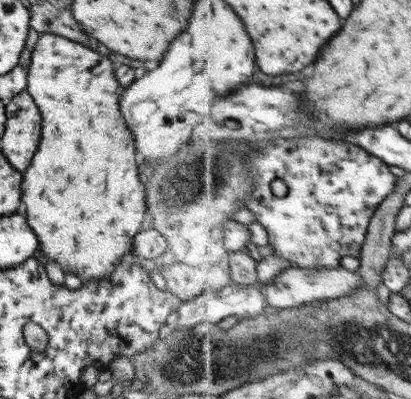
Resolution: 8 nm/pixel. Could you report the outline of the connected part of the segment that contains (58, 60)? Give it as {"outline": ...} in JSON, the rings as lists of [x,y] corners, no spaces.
{"outline":[[[43,33],[38,36],[34,48],[31,50],[24,91],[32,97],[32,101],[38,108],[42,120],[37,150],[33,158],[31,158],[27,169],[22,172],[21,184],[19,184],[19,187],[21,187],[21,201],[23,201],[23,207],[25,207],[24,219],[26,225],[37,237],[38,251],[44,254],[46,260],[49,259],[49,261],[57,263],[63,273],[69,271],[69,273],[77,275],[81,282],[99,281],[99,279],[103,279],[103,277],[113,273],[115,263],[119,263],[119,259],[125,253],[133,252],[133,236],[143,230],[141,229],[141,223],[147,220],[145,192],[143,192],[143,186],[137,176],[138,158],[134,149],[134,138],[118,111],[117,99],[119,99],[119,95],[117,95],[117,83],[115,83],[115,77],[113,77],[111,63],[105,57],[101,57],[99,53],[95,53],[95,51],[91,51],[87,47],[81,47],[81,45],[73,43],[73,41],[67,41],[67,39],[57,37],[51,33]]]}

